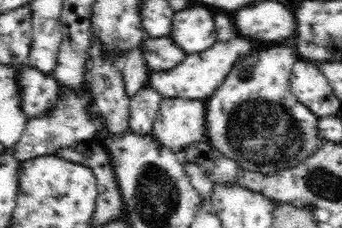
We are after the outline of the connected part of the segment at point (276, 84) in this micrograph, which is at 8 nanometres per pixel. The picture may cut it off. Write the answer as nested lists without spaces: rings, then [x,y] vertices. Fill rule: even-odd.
[[[296,30],[292,36],[284,40],[260,44],[250,54],[240,56],[224,82],[209,99],[205,100],[207,106],[205,125],[209,144],[225,158],[249,172],[268,175],[296,168],[326,144],[325,138],[319,135],[320,116],[302,105],[291,91],[292,69],[296,61],[300,60],[298,43]]]

